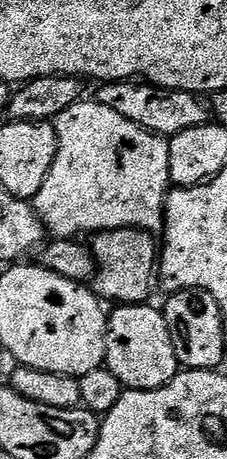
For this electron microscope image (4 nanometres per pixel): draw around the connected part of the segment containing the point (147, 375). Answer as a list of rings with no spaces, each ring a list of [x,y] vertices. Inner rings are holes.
[[[152,305],[115,308],[116,312],[108,315],[108,340],[106,341],[107,369],[118,377],[125,388],[134,391],[153,391],[165,387],[181,370],[170,329],[164,320],[163,310],[152,308]]]

